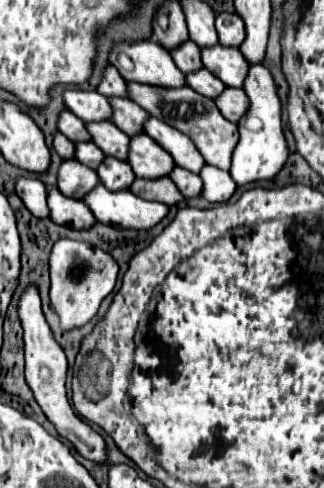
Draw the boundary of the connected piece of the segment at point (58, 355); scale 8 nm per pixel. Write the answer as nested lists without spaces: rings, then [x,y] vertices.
[[[28,286],[26,292],[20,298],[20,320],[24,326],[24,348],[26,348],[26,382],[30,386],[30,390],[34,392],[36,402],[40,404],[42,412],[46,414],[46,418],[54,424],[56,432],[70,440],[76,448],[76,452],[80,456],[84,456],[86,460],[92,460],[96,464],[104,464],[108,460],[108,450],[106,450],[106,442],[104,438],[94,432],[84,420],[78,418],[78,414],[72,410],[72,406],[68,404],[66,398],[66,370],[68,370],[68,362],[64,356],[64,350],[60,348],[60,344],[54,340],[50,326],[44,320],[42,308],[40,308],[40,296],[36,286]]]

